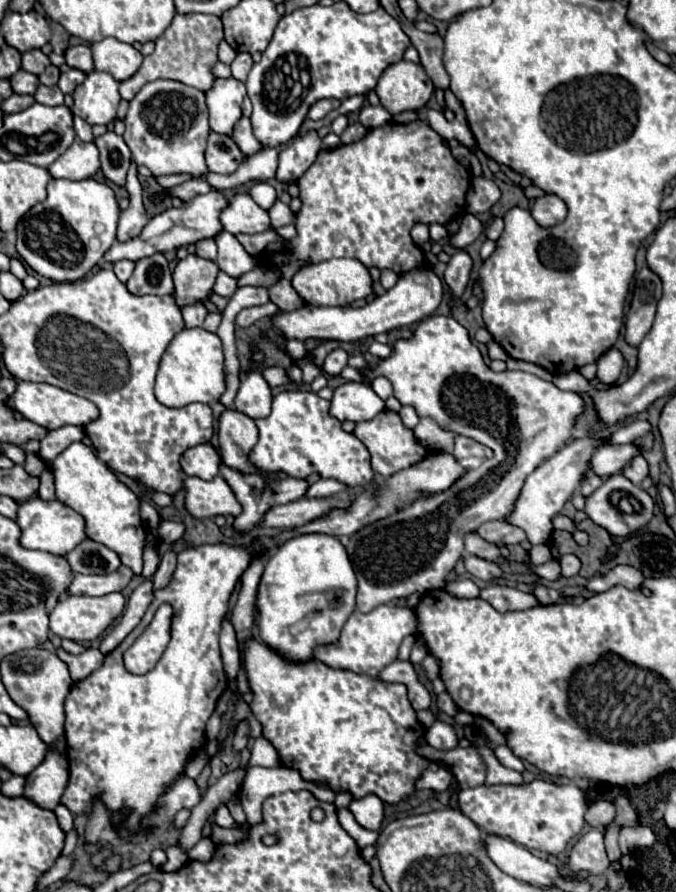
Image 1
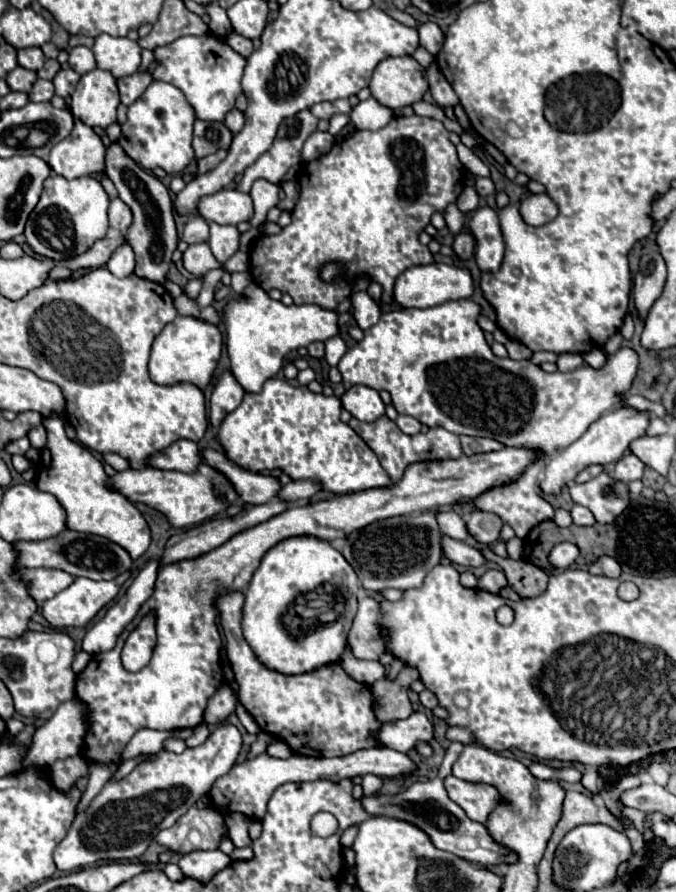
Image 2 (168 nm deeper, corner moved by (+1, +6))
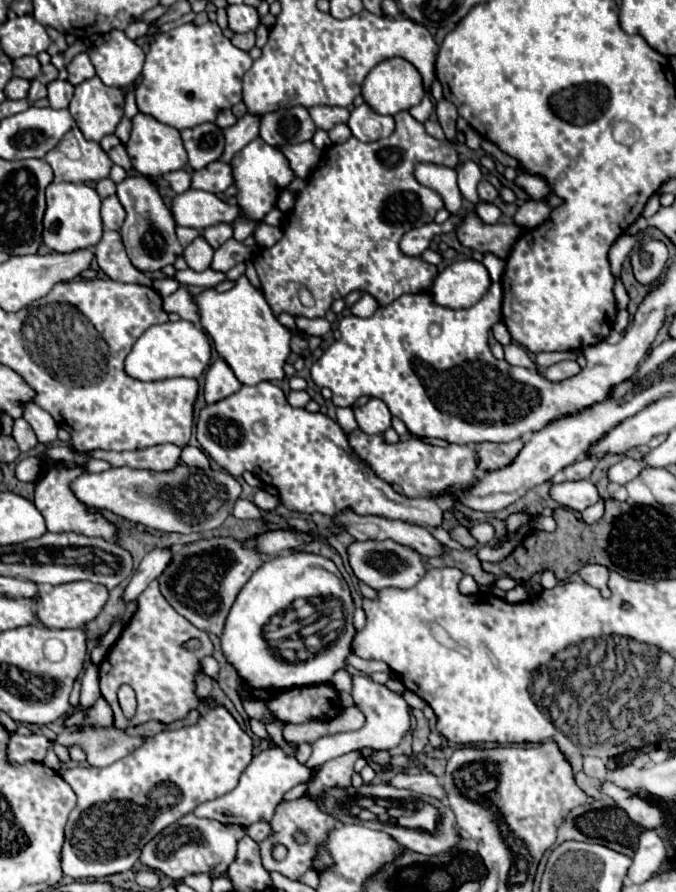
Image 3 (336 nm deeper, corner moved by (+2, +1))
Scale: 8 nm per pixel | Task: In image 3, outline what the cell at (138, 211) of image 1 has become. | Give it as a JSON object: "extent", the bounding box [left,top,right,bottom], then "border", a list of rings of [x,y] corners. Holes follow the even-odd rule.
{"extent":[102,196,124,230],"border":[[[108,196],[102,200],[102,222],[104,222],[104,228],[110,228],[110,230],[120,230],[122,224],[124,224],[124,206],[120,204],[118,196]]]}

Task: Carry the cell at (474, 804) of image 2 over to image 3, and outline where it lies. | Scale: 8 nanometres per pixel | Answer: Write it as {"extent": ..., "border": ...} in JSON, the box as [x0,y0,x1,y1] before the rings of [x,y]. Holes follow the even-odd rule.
{"extent":[388,772,446,800],"border":[[[428,772],[396,774],[388,784],[394,786],[394,788],[408,788],[412,792],[420,792],[424,796],[432,796],[432,798],[438,798],[438,800],[444,800],[444,796],[446,796],[438,778],[434,774],[428,774]]]}

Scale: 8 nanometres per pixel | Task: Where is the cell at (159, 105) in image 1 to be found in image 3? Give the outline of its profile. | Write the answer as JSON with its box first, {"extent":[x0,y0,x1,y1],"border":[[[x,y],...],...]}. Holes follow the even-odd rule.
{"extent":[126,114,188,178],"border":[[[136,114],[132,120],[132,134],[130,134],[130,142],[126,146],[130,162],[134,166],[134,170],[146,178],[152,176],[164,176],[168,172],[180,170],[186,166],[188,156],[186,150],[182,146],[182,138],[180,132],[176,128],[168,128],[166,124],[160,124],[158,120],[154,120],[152,116],[144,116],[144,114]]]}

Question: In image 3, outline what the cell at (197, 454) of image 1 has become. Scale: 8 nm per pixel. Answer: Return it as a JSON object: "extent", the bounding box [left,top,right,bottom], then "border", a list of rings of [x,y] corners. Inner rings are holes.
{"extent":[84,444,180,470],"border":[[[160,444],[142,450],[90,450],[84,452],[90,458],[102,458],[110,462],[110,466],[128,466],[138,470],[172,470],[180,460],[180,448],[174,444]]]}

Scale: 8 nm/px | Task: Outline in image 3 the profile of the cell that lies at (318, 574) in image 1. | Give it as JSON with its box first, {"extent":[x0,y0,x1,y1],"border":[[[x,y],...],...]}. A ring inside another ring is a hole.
{"extent":[220,552,356,690],"border":[[[288,552],[264,562],[244,584],[244,588],[240,590],[240,594],[236,596],[228,612],[228,618],[220,636],[220,648],[226,656],[226,662],[234,666],[240,680],[244,680],[252,688],[290,690],[290,688],[302,688],[312,684],[328,684],[334,672],[344,666],[346,656],[350,654],[350,642],[356,632],[352,626],[353,612],[354,602],[352,602],[350,590],[332,560],[316,554],[308,554],[308,552]],[[328,594],[336,596],[342,602],[344,619],[348,622],[344,636],[338,638],[338,642],[334,642],[330,648],[320,650],[312,660],[306,660],[306,662],[290,664],[290,662],[284,662],[282,658],[276,658],[262,636],[262,628],[266,626],[266,622],[274,614],[290,608],[296,598],[308,600],[314,596],[328,596]]]}

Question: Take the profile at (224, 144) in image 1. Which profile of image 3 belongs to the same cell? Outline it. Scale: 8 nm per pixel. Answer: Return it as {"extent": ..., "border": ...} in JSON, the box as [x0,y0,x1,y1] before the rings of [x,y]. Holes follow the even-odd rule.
{"extent":[180,122,224,170],"border":[[[212,122],[180,130],[180,136],[188,152],[188,166],[192,170],[208,166],[224,152],[224,132]]]}

